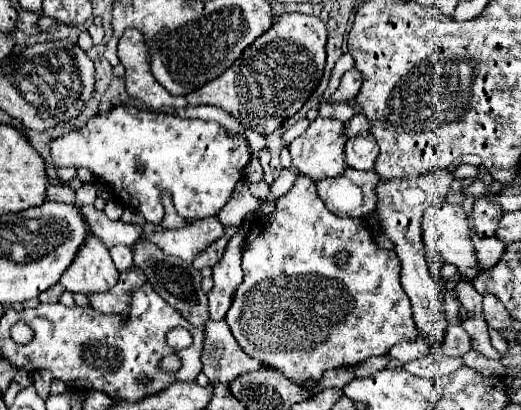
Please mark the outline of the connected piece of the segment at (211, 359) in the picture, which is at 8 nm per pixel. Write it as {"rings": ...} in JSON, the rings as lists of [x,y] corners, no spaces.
{"rings":[[[208,320],[206,322],[206,340],[202,350],[204,374],[212,384],[230,384],[244,372],[256,372],[260,368],[270,368],[264,362],[256,362],[244,350],[240,350],[236,338],[228,330],[228,324]]]}

